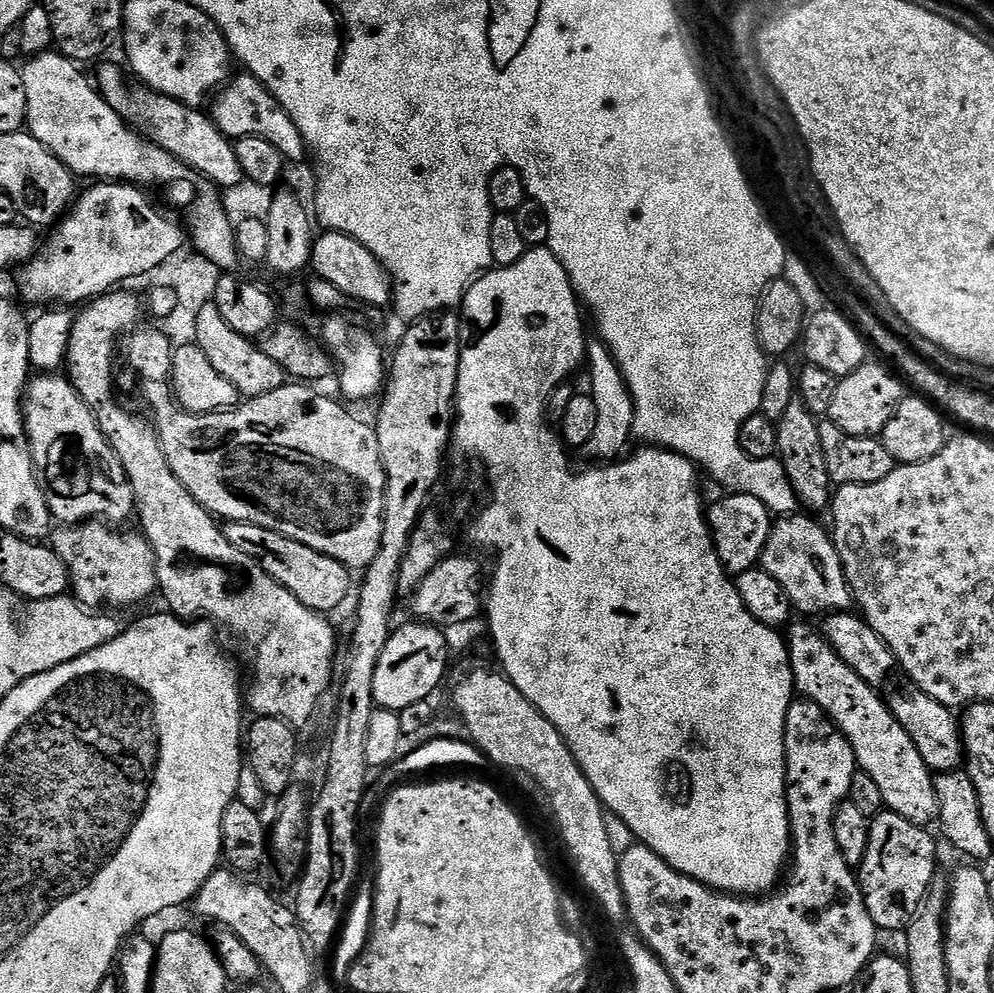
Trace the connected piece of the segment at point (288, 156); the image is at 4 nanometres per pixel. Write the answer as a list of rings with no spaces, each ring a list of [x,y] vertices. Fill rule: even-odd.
[[[247,74],[235,76],[233,75],[215,93],[210,104],[212,121],[218,126],[221,134],[233,142],[251,136],[263,138],[264,141],[270,142],[270,146],[275,146],[282,153],[289,165],[302,163],[304,156],[309,155],[308,146],[298,126],[294,126],[294,122],[285,114],[282,105],[269,94],[264,83],[258,78]]]

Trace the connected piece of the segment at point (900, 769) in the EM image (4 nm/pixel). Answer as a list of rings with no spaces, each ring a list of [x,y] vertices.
[[[793,623],[786,632],[788,661],[792,667],[792,682],[795,691],[818,705],[827,714],[829,720],[835,724],[841,735],[848,740],[856,755],[857,769],[870,774],[870,778],[874,778],[878,790],[882,790],[882,798],[887,811],[896,812],[902,818],[921,826],[931,825],[931,820],[933,823],[938,816],[934,776],[929,772],[922,754],[918,754],[918,746],[914,746],[910,734],[906,734],[902,725],[893,718],[892,711],[880,696],[881,693],[871,688],[861,676],[854,674],[854,670],[850,670],[850,666],[846,666],[842,658],[838,658],[836,651],[830,647],[817,629],[815,632],[814,629],[807,628],[804,624],[795,624]]]

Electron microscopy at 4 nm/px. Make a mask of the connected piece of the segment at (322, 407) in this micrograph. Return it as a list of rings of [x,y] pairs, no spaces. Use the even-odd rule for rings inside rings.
[[[144,328],[131,333],[128,344],[128,364],[140,375],[140,380],[144,383],[144,396],[148,399],[148,404],[152,407],[151,419],[154,421],[156,435],[160,439],[162,450],[166,454],[166,462],[170,470],[186,486],[186,490],[198,501],[202,507],[213,516],[224,522],[246,522],[254,526],[262,526],[266,530],[274,530],[294,542],[302,542],[302,546],[310,546],[310,550],[316,550],[330,558],[337,560],[349,570],[363,570],[374,562],[374,556],[378,554],[378,546],[382,542],[382,522],[384,521],[384,495],[386,494],[386,470],[382,466],[382,454],[378,450],[378,438],[375,427],[371,423],[363,424],[356,416],[351,416],[345,405],[339,399],[331,400],[328,396],[319,396],[315,392],[315,387],[305,386],[300,382],[285,383],[283,388],[274,390],[265,396],[258,396],[241,403],[239,406],[214,412],[211,414],[193,414],[185,412],[176,403],[175,395],[171,386],[172,353],[174,344],[168,341],[168,336],[164,332],[159,332],[156,328]]]

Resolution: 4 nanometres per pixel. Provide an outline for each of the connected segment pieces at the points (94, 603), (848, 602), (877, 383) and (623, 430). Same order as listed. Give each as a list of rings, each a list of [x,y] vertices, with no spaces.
[[[87,521],[75,526],[57,527],[51,533],[50,546],[68,571],[71,595],[77,604],[89,610],[128,608],[131,604],[142,603],[159,587],[156,559],[147,540],[136,532],[124,536],[116,532],[119,531],[105,523]]]
[[[800,515],[785,516],[773,523],[770,538],[766,538],[766,546],[760,555],[759,567],[764,568],[766,574],[770,574],[770,578],[775,578],[781,584],[782,590],[786,590],[797,613],[805,612],[808,616],[820,618],[834,612],[848,612],[853,607],[854,601],[844,577],[840,555],[836,552],[835,544],[832,543],[832,537],[825,529],[823,532],[810,517]]]
[[[865,362],[861,368],[843,377],[836,385],[834,402],[830,406],[827,419],[851,436],[879,437],[886,422],[890,422],[896,407],[906,395],[905,385],[891,371],[889,372],[880,364]]]
[[[599,342],[589,343],[586,348],[586,369],[588,368],[588,388],[594,407],[597,410],[597,421],[595,423],[594,434],[586,447],[586,453],[592,462],[612,462],[625,455],[624,447],[628,444],[628,439],[633,439],[632,423],[634,422],[635,406],[632,405],[632,396],[628,393],[628,383],[624,380],[624,375],[620,373],[620,368],[616,364],[616,359],[608,353],[608,347]]]

